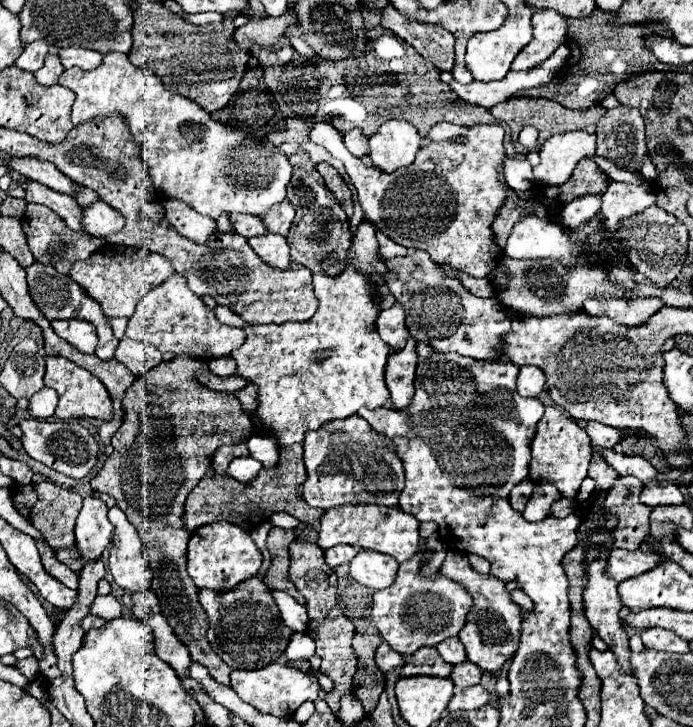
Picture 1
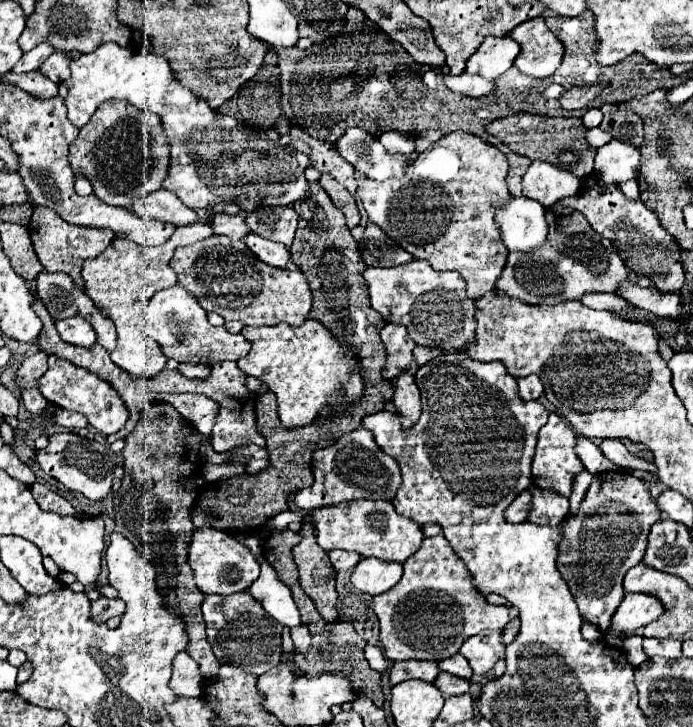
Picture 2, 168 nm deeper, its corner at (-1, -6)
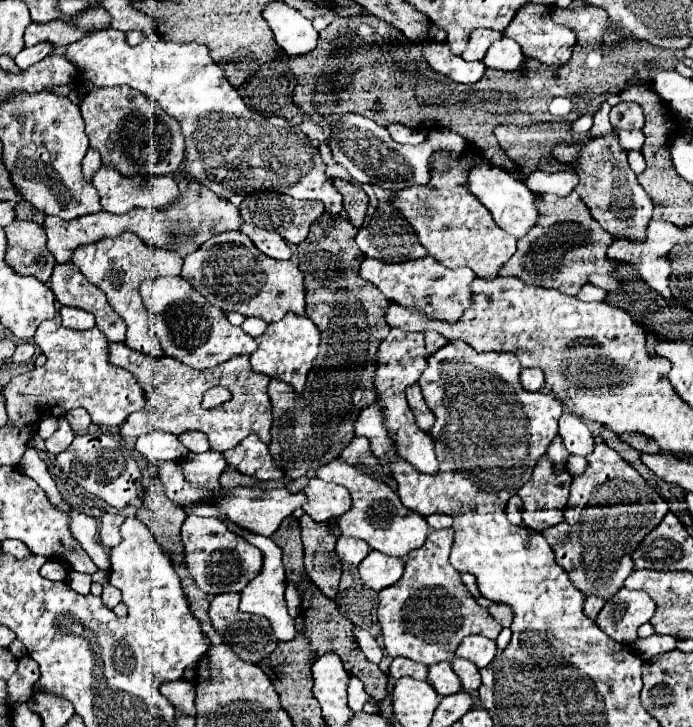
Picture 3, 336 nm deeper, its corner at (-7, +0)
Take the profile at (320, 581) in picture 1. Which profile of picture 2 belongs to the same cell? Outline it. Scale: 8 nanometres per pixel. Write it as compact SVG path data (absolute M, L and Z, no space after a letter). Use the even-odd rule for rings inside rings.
M304 523L300 531L302 539L292 549L294 561L300 571L300 587L314 601L316 609L326 621L336 621L336 599L338 593L334 589L336 569L332 567L328 553L320 549L316 537L312 533L312 523Z

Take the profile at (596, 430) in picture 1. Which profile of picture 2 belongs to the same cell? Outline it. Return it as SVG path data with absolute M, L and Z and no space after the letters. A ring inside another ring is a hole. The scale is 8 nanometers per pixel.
M606 439L606 441L602 441L600 449L602 449L602 453L604 453L612 463L616 463L616 465L620 465L620 467L624 467L624 469L630 469L630 471L640 469L640 471L656 473L656 465L654 465L654 463L644 461L644 459L632 455L618 439Z

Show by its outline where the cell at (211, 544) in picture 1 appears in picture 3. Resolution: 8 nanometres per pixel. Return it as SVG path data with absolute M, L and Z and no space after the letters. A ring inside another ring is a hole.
M186 517L182 525L182 543L186 551L188 573L194 577L198 589L210 595L236 591L240 593L260 573L262 555L246 539L232 533L220 519L214 517Z

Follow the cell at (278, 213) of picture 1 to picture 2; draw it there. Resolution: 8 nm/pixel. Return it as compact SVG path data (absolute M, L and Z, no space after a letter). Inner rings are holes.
M264 205L252 213L246 213L246 223L252 233L290 247L298 225L298 213L290 205L288 207Z

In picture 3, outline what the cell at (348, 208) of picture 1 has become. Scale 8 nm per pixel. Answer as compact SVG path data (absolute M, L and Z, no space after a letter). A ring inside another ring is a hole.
M334 179L336 191L344 197L344 209L354 227L360 227L366 217L366 207L368 207L368 195L360 189L360 185L344 181L344 179Z

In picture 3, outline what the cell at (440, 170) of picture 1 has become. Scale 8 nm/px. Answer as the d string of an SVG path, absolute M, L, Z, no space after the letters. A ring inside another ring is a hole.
M436 151L436 155L432 155L430 183L426 183L426 187L396 189L394 197L388 199L388 203L396 211L400 211L400 215L404 215L404 219L408 219L408 223L412 223L412 229L416 231L420 245L428 251L428 255L438 259L444 267L456 269L456 267L466 265L480 279L496 279L500 267L514 255L516 239L512 239L512 235L506 235L504 231L500 231L500 227L496 227L490 211L484 209L484 205L468 191L468 167L470 165L472 165L472 159L468 159L468 155L460 155L460 159L456 159L454 155L446 155L446 151Z

